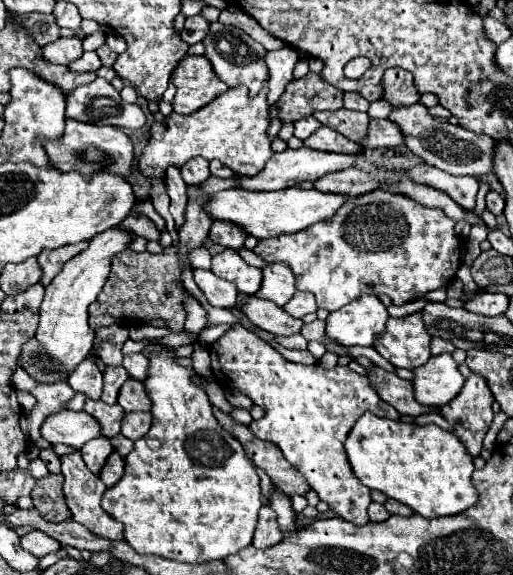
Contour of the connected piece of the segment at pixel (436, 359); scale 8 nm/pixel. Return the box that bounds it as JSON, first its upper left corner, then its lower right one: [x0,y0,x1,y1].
[413,354,465,408]

